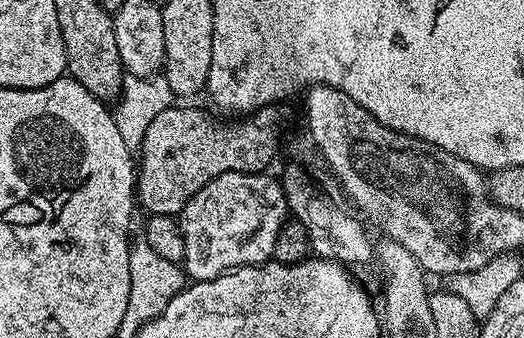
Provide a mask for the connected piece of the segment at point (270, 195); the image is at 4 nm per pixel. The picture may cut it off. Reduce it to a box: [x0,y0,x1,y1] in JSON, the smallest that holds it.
[178,172,289,282]

